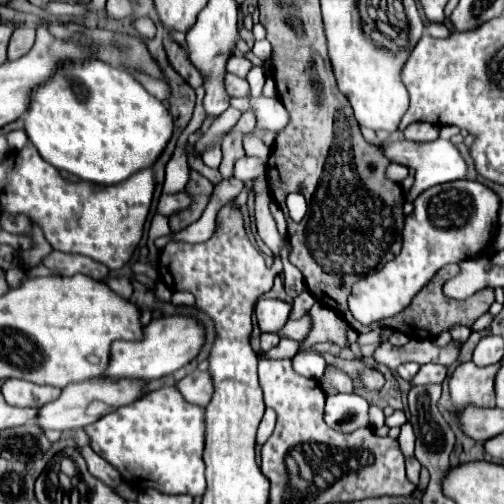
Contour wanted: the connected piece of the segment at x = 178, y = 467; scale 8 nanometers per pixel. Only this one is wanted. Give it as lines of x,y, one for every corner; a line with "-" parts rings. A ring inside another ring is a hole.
176,386
152,390
134,404
110,412
84,430
92,450
110,462
132,488
156,488
164,494
190,496
202,496
206,492
204,406
186,402

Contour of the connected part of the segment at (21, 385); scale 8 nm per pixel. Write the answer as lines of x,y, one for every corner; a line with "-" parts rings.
8,378
2,386
2,394
8,404
30,406
30,408
42,408
44,404
56,400
60,392
62,392
60,388
40,386
28,380
20,380
20,378

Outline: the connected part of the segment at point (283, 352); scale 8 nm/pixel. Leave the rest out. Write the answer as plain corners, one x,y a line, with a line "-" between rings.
282,338
280,344
272,350
268,350
266,354
260,354
260,358
270,358
270,360
278,360
278,358
292,358
298,350
300,350
300,342
298,340
292,340
292,338

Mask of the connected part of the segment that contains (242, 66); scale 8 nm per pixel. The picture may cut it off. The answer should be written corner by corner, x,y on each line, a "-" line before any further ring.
234,54
232,58
230,58
230,62
228,62
228,72
232,72
232,74
236,74
236,76
248,76
248,72
252,70
252,62
244,56
244,54

